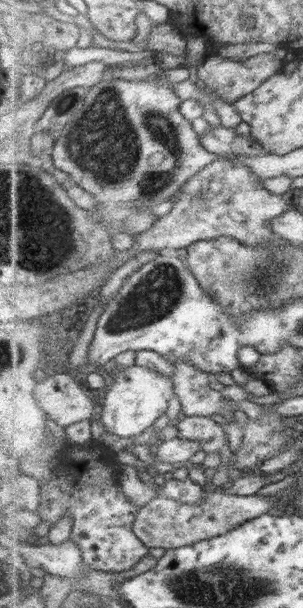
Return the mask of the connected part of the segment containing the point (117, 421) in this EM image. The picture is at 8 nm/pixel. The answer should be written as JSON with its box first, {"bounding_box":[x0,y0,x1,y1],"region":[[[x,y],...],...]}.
{"bounding_box":[101,365,176,439],"region":[[[141,365],[114,372],[114,381],[107,388],[102,405],[101,421],[107,433],[117,437],[133,439],[153,428],[167,408],[171,407],[171,398],[176,397],[175,383],[171,376],[161,375],[157,371]]]}

